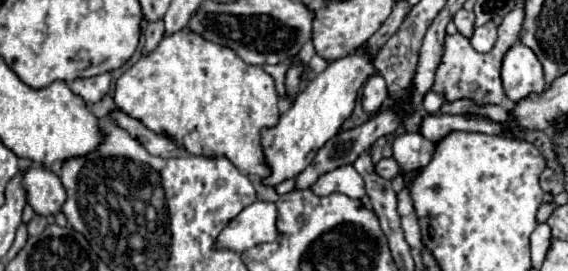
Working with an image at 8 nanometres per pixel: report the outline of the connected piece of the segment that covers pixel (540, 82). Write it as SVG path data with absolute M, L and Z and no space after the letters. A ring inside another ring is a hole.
M515 42L501 66L501 82L505 96L513 102L521 102L531 94L541 94L545 90L543 68L531 48L521 42Z

